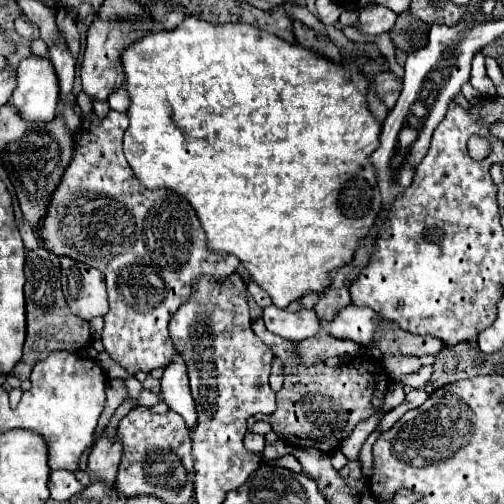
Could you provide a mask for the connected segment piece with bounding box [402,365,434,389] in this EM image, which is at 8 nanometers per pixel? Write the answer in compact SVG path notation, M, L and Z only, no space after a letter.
M424 365L422 369L418 369L416 373L410 373L410 375L406 375L404 379L402 379L402 383L404 385L410 385L410 387L414 387L414 389L422 389L428 381L430 381L430 375L432 375L432 365Z

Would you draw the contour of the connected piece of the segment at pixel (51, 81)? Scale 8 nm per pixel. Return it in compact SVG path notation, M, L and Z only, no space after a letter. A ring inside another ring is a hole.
M26 57L18 65L18 87L12 105L28 121L52 121L56 117L60 87L48 57Z

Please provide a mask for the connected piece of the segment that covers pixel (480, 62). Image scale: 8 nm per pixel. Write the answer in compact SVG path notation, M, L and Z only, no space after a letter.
M476 55L476 59L472 61L472 73L470 73L470 83L476 91L480 91L484 97L494 99L496 97L496 89L490 81L490 77L486 75L484 69L484 55Z

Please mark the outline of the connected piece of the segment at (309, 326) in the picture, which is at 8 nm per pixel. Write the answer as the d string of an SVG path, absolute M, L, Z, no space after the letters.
M268 305L264 309L264 323L266 329L288 339L288 341L304 341L320 331L320 323L314 311L300 309L296 313L288 309L278 309L276 305Z

